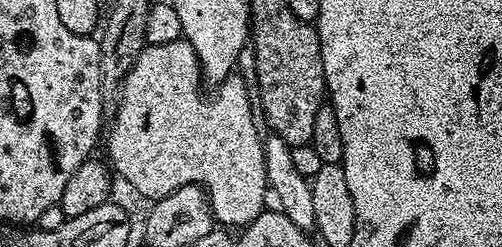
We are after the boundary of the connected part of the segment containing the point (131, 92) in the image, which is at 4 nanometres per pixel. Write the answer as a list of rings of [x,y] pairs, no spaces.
[[[181,38],[145,46],[118,89],[116,117],[112,125],[106,128],[106,160],[119,179],[121,176],[138,195],[149,196],[149,201],[158,201],[187,184],[199,184],[208,195],[213,217],[221,225],[247,226],[265,211],[264,195],[267,197],[270,192],[264,161],[264,140],[252,117],[254,100],[248,97],[248,88],[239,74],[229,76],[219,85],[213,100],[207,100],[200,93],[200,84],[202,73],[198,54],[194,54],[194,46],[190,46],[188,40]]]

